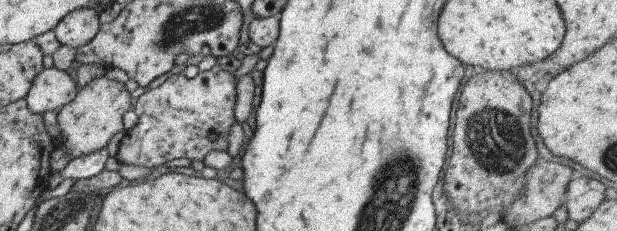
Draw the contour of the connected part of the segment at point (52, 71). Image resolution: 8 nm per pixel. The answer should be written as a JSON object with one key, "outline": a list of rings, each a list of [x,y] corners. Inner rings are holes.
{"outline":[[[54,65],[42,67],[29,86],[25,101],[30,112],[41,114],[47,110],[56,111],[76,94],[78,87],[68,74]]]}

